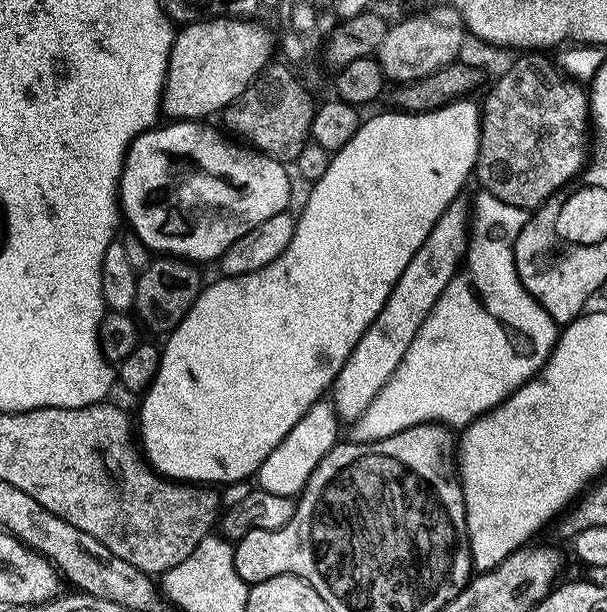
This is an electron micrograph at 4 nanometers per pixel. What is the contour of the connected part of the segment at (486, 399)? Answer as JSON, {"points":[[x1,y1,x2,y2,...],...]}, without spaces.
{"points":[[481,192,478,195,477,202,475,198,475,221,471,226,469,253,463,269,447,292,443,292,423,328,419,328,415,344,407,348,407,356,403,356,403,364,399,364,395,376,391,376,387,388,375,396,371,408,367,408,365,415,355,423,358,443,382,442,391,436,399,436,399,432,430,424,468,428,478,418,506,402,513,391,530,382,545,367,557,347,558,324,525,290,517,275,516,241,530,215,519,208,511,208,511,204,503,204,503,200,495,200,495,196,490,194]]}

